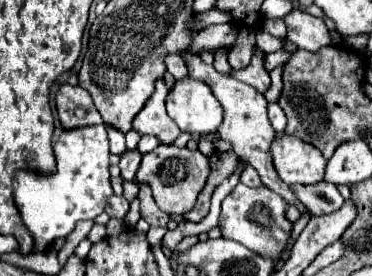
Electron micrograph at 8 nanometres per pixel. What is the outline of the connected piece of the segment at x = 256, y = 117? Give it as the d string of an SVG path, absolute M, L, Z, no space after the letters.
M189 49L181 53L183 59L189 61L189 67L191 67L191 77L197 79L197 81L203 81L209 85L209 89L213 91L213 95L219 99L219 103L223 105L223 123L219 125L217 133L221 139L229 141L235 155L239 155L241 161L247 161L249 165L253 165L257 171L259 171L259 177L261 181L271 187L275 193L283 195L283 199L287 199L287 203L291 205L297 205L301 209L301 213L305 213L305 207L295 199L295 195L291 193L291 189L279 179L275 167L273 167L273 161L271 161L271 151L269 151L269 145L271 145L271 139L275 137L275 129L271 127L271 121L267 117L267 101L261 93L257 93L253 87L245 85L245 83L239 83L237 79L231 79L229 75L223 75L219 73L213 65L205 65L197 53L191 53Z

